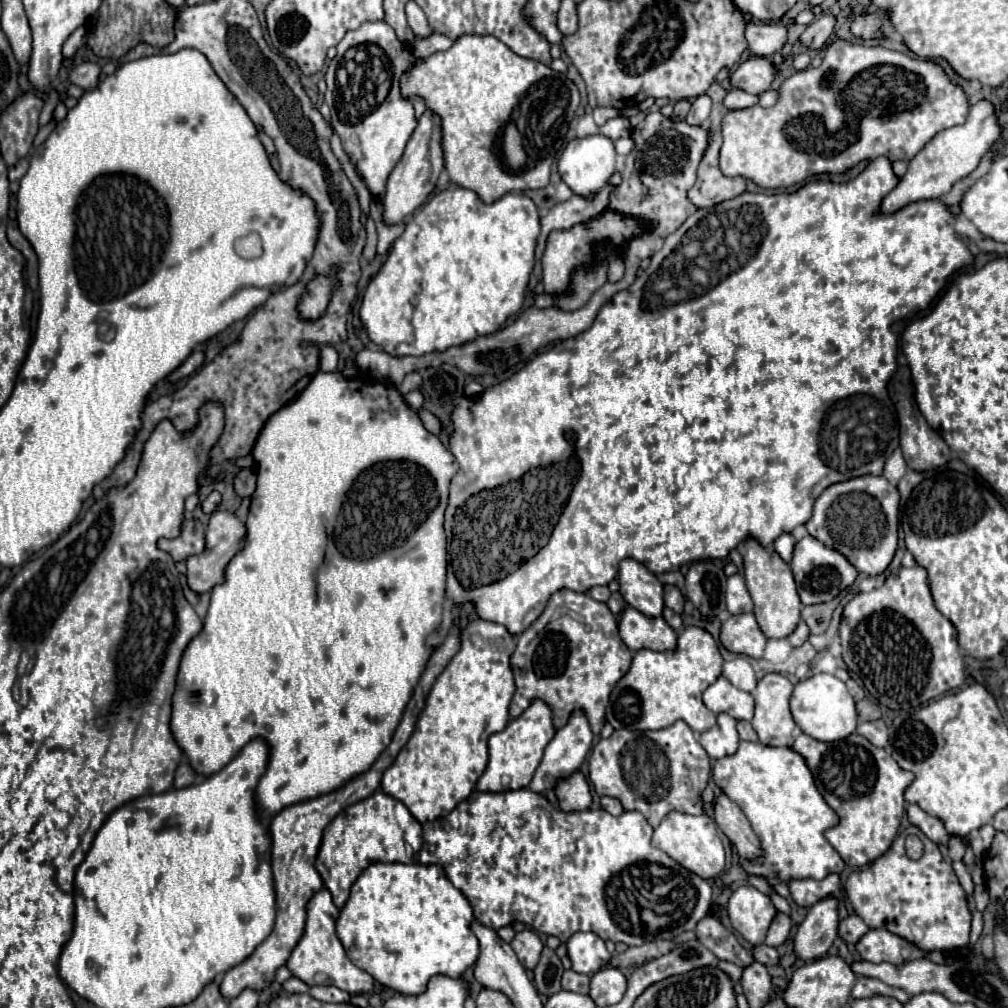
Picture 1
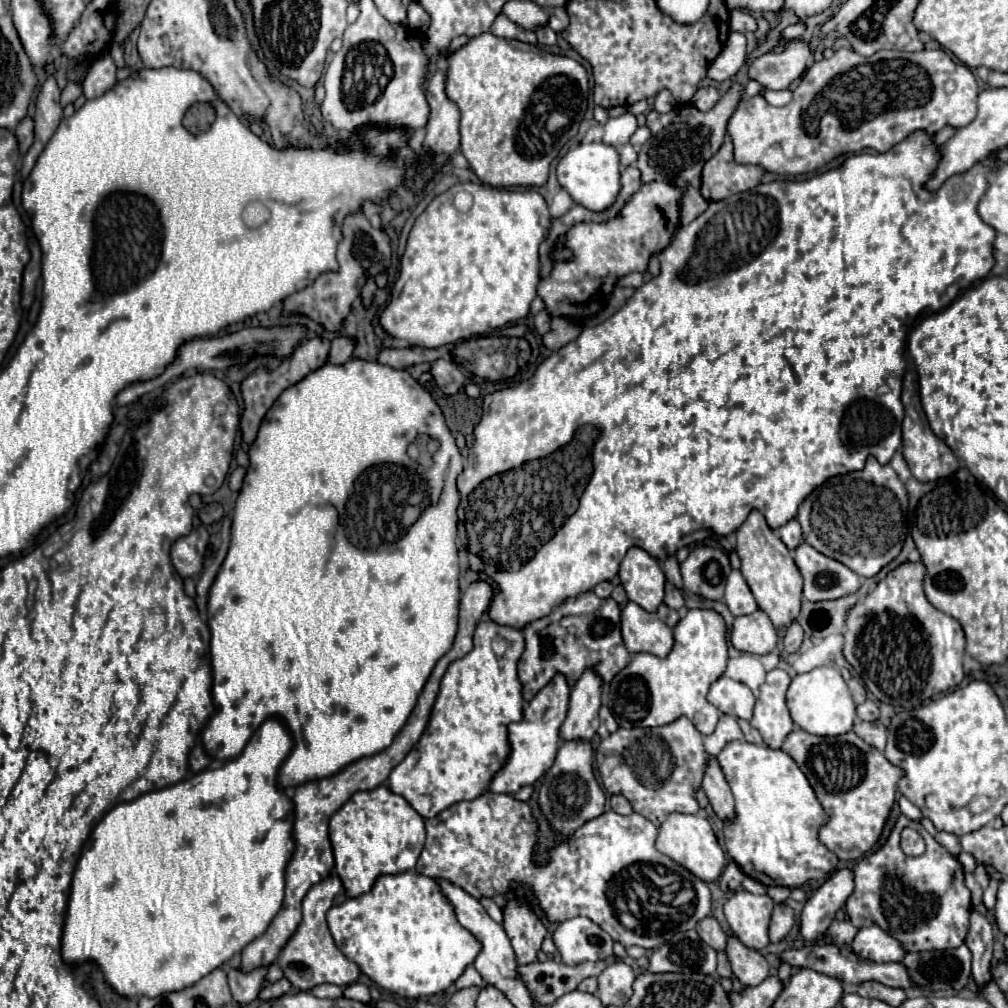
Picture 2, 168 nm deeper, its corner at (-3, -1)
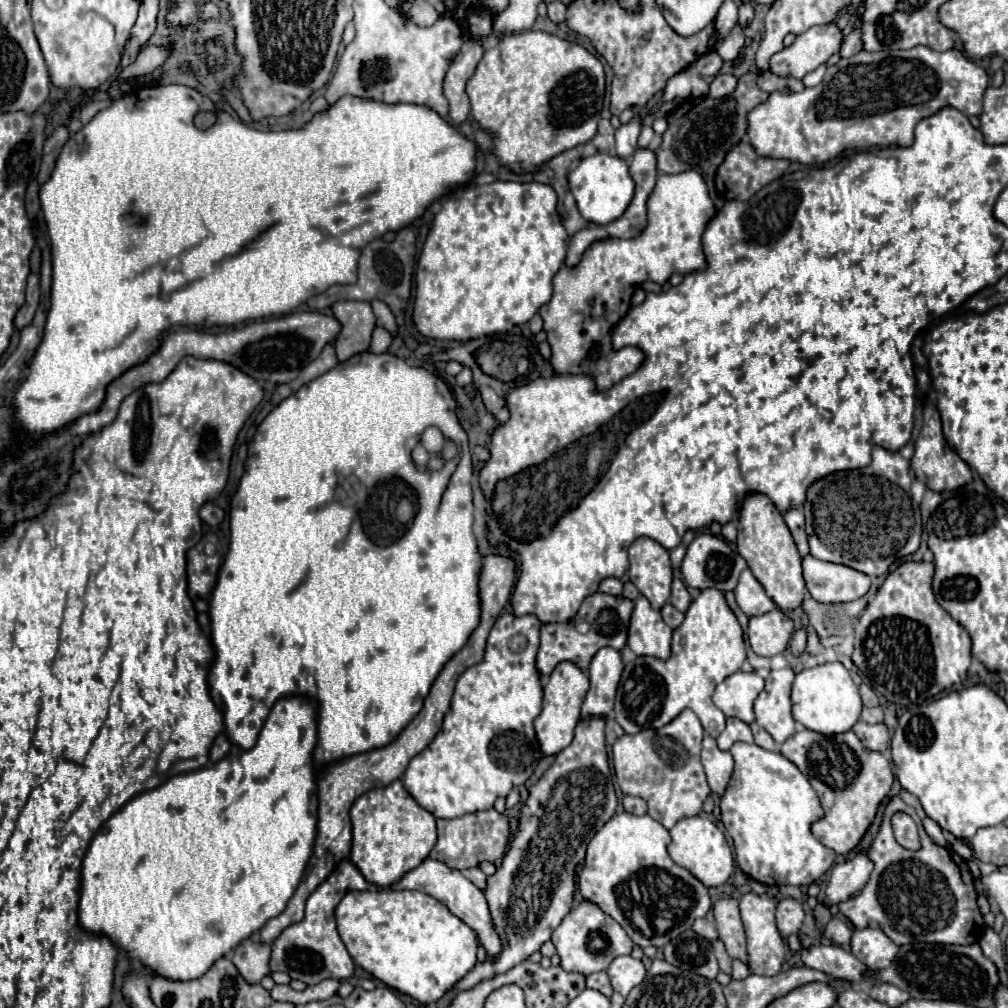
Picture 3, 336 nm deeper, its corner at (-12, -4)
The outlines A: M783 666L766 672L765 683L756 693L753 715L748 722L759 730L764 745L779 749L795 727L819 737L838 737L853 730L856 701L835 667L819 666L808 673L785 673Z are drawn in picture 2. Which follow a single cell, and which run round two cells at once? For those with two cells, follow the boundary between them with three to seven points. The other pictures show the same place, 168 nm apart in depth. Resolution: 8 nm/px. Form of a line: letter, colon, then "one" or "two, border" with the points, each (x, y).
A: two, border (792, 675), (785, 693), (785, 704), (795, 726)

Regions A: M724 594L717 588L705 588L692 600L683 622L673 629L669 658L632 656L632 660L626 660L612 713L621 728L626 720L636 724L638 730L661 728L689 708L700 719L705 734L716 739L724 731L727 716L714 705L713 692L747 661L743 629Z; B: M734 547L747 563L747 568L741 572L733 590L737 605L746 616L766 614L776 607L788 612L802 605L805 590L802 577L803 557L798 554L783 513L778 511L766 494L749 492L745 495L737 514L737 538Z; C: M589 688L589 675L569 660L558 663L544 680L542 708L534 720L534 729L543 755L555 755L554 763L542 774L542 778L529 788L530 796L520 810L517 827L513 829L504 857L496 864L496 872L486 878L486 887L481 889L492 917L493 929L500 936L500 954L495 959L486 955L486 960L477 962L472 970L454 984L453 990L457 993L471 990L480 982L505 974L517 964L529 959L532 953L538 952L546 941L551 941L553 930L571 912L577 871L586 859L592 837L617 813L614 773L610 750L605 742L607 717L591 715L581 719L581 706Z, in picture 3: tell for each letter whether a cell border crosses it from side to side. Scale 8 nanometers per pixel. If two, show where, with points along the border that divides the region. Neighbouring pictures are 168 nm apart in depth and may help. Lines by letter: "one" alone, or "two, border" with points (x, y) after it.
A: one
B: two, border (747, 568), (763, 587), (777, 606)
C: two, border (580, 718), (574, 727), (573, 738), (569, 744), (555, 755)

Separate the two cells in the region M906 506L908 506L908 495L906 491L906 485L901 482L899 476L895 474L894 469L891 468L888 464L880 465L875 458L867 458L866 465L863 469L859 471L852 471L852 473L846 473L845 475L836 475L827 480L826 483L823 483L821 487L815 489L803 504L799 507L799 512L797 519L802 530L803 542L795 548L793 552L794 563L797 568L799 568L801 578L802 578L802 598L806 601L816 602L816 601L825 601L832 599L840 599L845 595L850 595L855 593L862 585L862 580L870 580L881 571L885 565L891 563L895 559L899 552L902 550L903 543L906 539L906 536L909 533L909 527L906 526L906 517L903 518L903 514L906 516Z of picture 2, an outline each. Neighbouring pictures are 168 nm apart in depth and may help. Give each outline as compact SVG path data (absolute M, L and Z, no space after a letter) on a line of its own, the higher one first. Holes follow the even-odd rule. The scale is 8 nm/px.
M867 458L866 465L859 471L836 475L815 489L799 507L797 519L802 530L803 540L815 547L826 557L840 561L851 571L860 575L861 580L870 580L891 563L902 550L909 533L906 526L906 506L908 495L906 485L901 482L894 469L888 464L880 465L875 458Z
M804 540L795 548L793 556L795 566L799 568L802 578L802 598L806 601L840 599L845 595L855 593L862 585L860 575L851 571L849 567L840 563L840 561L826 557Z

